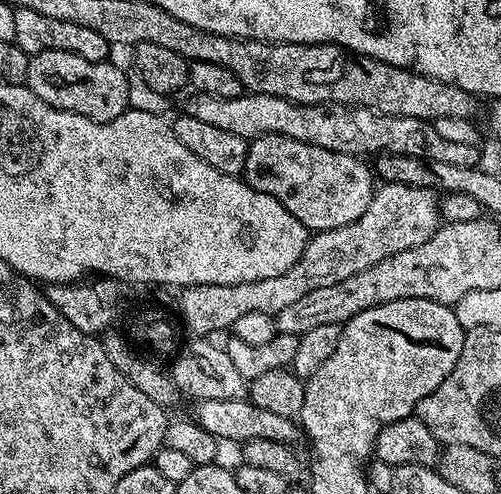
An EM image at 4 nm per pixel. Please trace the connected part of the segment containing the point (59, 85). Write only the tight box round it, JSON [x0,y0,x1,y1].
[28,50,129,123]

